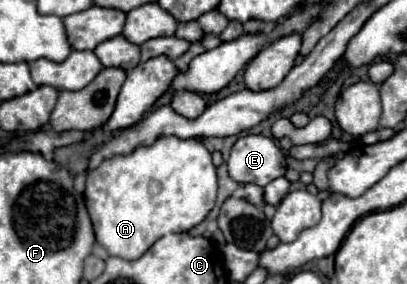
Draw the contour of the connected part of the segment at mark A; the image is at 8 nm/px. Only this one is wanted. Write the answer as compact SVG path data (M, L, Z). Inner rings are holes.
M160 137L150 147L138 147L130 155L118 155L102 161L100 167L86 171L86 207L94 225L98 243L114 257L138 259L150 245L166 233L182 233L206 219L216 201L216 167L210 151L198 139Z

